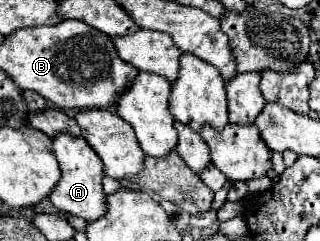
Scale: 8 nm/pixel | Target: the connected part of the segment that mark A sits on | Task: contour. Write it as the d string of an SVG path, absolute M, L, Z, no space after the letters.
M59 133L53 137L53 153L59 161L61 179L57 181L57 185L49 193L51 203L59 211L79 215L85 221L99 219L107 211L107 199L103 193L103 185L101 185L103 167L101 167L101 159L97 157L97 153L89 147L89 143L83 137L75 137L69 133Z

